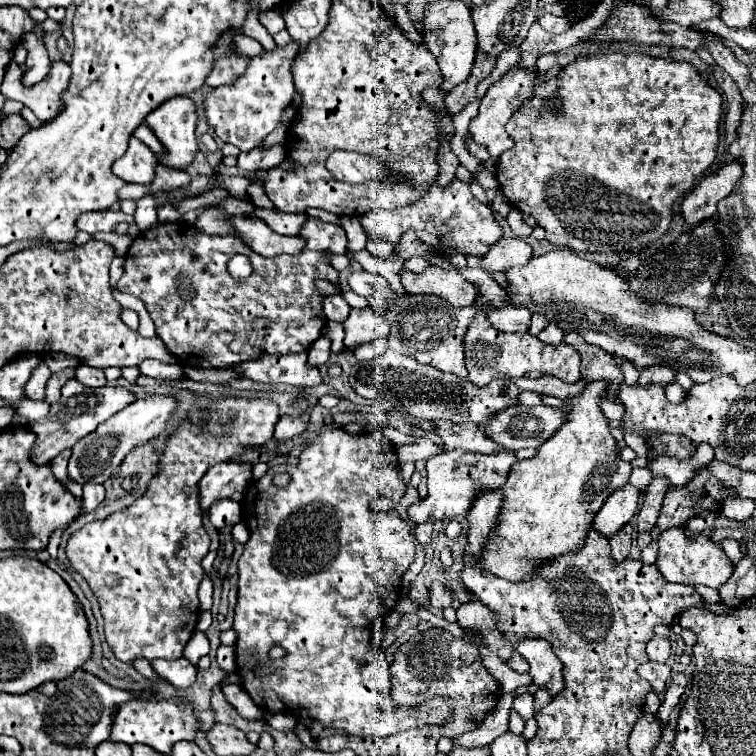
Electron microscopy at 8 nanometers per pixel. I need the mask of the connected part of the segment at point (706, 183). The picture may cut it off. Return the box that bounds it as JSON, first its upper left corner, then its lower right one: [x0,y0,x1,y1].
[682,162,742,228]

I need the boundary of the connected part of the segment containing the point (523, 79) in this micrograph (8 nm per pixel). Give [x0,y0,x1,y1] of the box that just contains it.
[470,68,538,158]

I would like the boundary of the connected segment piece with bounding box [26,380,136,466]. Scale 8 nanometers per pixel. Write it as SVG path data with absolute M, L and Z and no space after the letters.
M68 380L66 386L62 388L62 396L58 402L50 404L50 414L48 418L36 420L36 422L28 422L26 428L30 428L32 434L36 434L36 442L30 450L30 460L36 466L44 466L50 464L52 458L56 458L62 450L72 448L80 438L88 436L90 432L94 432L98 428L98 424L106 422L110 416L114 416L116 412L124 410L130 402L134 402L134 394L128 392L126 388L120 386L102 386L102 388L88 388L84 384L80 384L78 380Z

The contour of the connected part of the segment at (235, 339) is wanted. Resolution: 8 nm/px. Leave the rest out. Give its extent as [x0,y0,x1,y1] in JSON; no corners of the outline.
[118,218,346,370]

